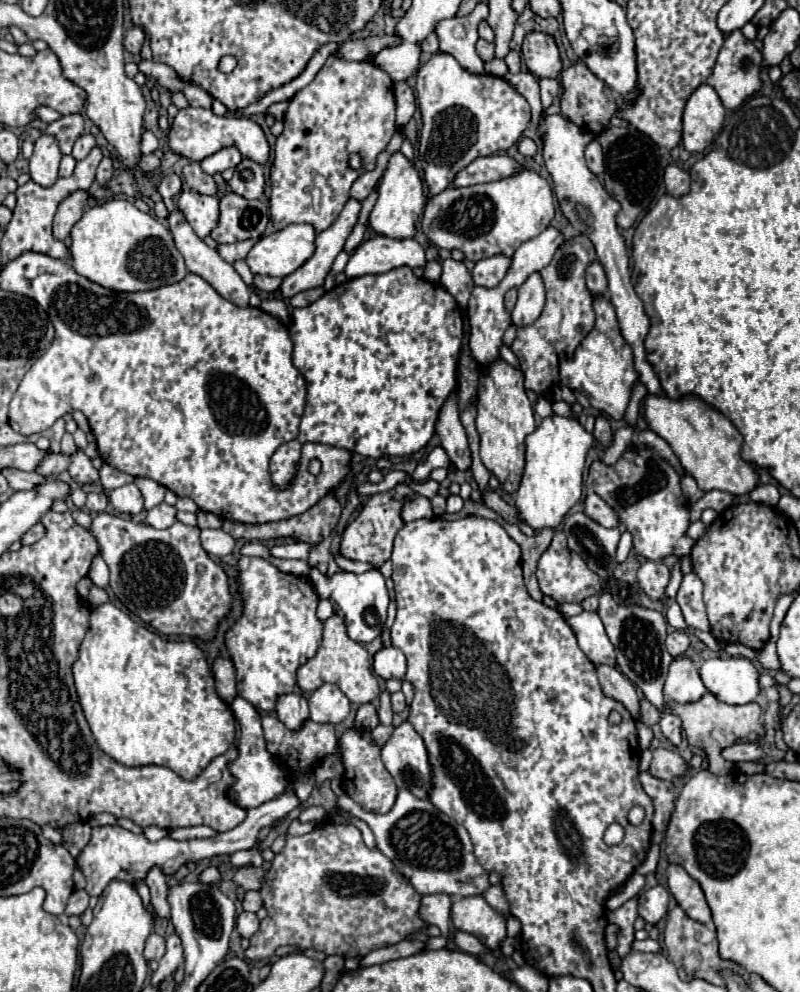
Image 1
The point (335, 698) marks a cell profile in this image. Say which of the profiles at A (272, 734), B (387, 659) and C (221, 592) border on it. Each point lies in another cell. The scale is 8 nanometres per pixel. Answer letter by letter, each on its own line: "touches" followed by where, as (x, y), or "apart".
A: touches (321, 722)
B: apart
C: apart

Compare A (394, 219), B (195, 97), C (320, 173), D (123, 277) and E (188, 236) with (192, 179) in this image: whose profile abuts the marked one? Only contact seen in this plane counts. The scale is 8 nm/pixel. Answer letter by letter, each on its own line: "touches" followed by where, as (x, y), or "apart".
A: apart
B: apart
C: apart
D: apart
E: apart

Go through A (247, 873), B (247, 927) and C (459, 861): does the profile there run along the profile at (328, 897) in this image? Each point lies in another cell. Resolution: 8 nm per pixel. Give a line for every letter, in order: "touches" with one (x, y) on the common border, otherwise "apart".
A: touches (263, 880)
B: touches (257, 930)
C: touches (399, 871)

